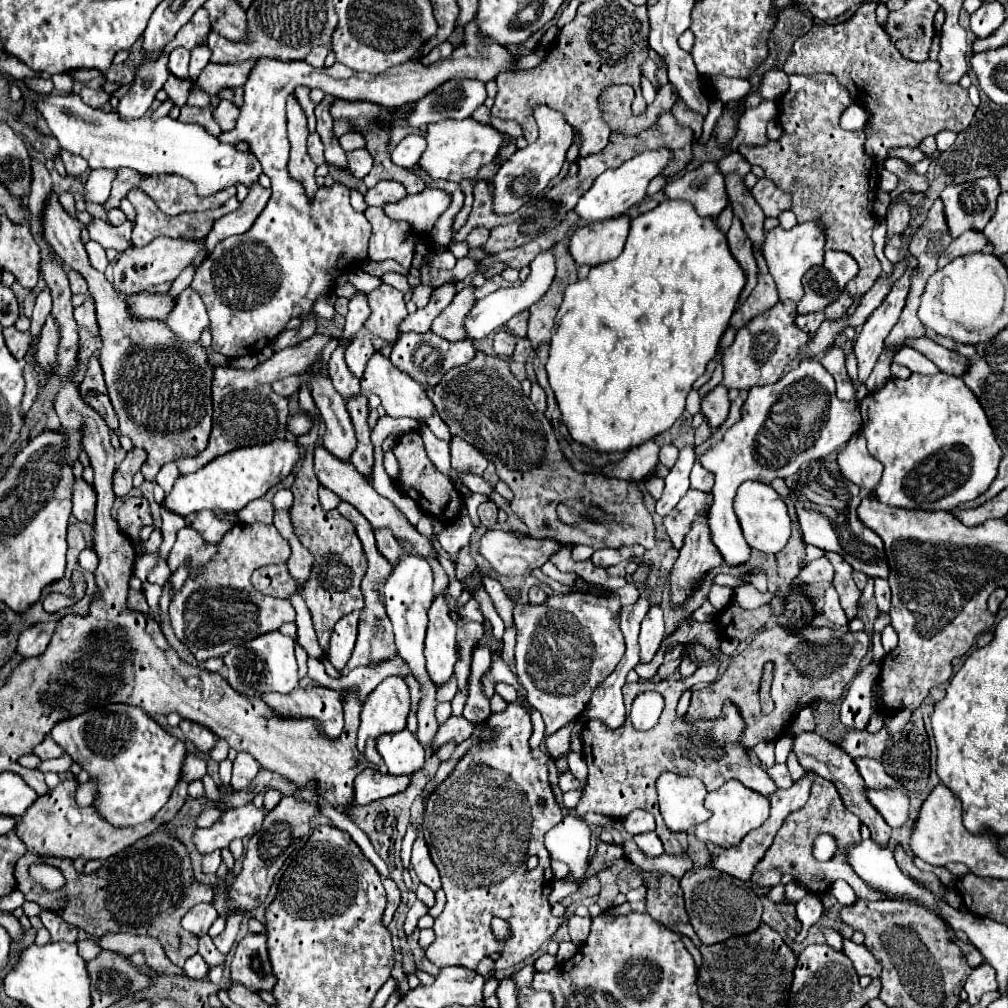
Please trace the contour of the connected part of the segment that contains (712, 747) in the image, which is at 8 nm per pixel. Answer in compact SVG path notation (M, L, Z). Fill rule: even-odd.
M643 680L625 684L625 690L623 690L625 708L631 710L631 702L635 700L635 696L650 690L663 694L665 702L661 718L653 728L647 731L635 730L629 716L625 718L625 726L621 726L621 730L605 730L601 722L585 724L581 732L581 740L583 740L583 760L589 766L589 782L575 810L577 810L577 816L595 812L595 814L619 820L619 818L625 818L625 814L631 814L631 810L643 808L655 816L657 834L665 846L665 852L687 854L687 834L685 836L673 834L671 830L667 830L663 818L659 818L655 782L663 772L697 776L703 780L707 790L717 790L721 784L735 778L763 796L771 796L777 790L777 784L771 780L765 768L759 768L749 762L747 750L743 746L737 746L737 736L743 730L743 718L737 706L733 706L733 702L723 704L723 716L715 722L703 722L703 720L685 722L683 718L675 716L677 700L681 696L681 680L679 682Z

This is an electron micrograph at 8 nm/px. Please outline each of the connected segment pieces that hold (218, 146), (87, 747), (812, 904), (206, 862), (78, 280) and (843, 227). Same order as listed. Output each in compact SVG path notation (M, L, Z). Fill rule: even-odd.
M25 92L23 98L33 98L37 110L45 116L49 130L59 140L59 146L71 154L83 156L89 168L131 168L147 176L179 174L197 186L199 196L209 196L229 184L253 184L261 174L261 164L253 154L237 152L229 144L217 142L197 124L181 124L169 116L153 122L149 118L121 120L117 112L95 110L77 94L41 96Z
M111 704L109 710L107 708L87 710L81 716L67 718L65 722L59 722L57 726L53 726L51 738L67 754L71 754L71 758L77 764L81 764L83 770L87 770L91 774L91 778L99 780L99 792L97 792L97 798L95 798L95 806L115 826L137 826L137 824L143 824L143 822L151 820L167 804L177 780L181 778L181 766L183 766L185 752L187 752L185 744L179 738L175 738L169 732L165 732L141 708L129 706L129 704Z
M808 892L804 898L797 902L796 913L801 921L801 930L794 941L801 943L806 938L809 928L818 921L823 913L821 899Z
M217 850L217 852L213 852L213 854L205 854L205 858L203 858L203 872L207 872L207 874L217 872L217 868L219 868L221 862L223 862L221 850Z
M69 270L69 282L71 282L71 292L73 294L87 294L87 286L85 280L81 278L81 274L77 274L75 270Z
M826 74L788 76L789 90L777 102L779 124L783 134L779 140L769 140L765 146L739 146L739 154L765 170L765 178L791 194L791 210L797 222L821 218L827 228L827 250L843 250L853 254L859 264L859 276L847 284L854 301L873 288L881 276L881 262L873 252L871 232L875 228L873 200L877 164L863 150L865 134L861 130L847 132L839 126L839 116L853 104L849 90L835 77Z

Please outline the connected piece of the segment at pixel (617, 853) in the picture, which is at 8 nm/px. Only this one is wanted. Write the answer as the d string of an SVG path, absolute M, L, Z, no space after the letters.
M599 842L597 844L597 852L593 858L589 858L589 870L585 872L585 882L591 878L591 876L597 876L599 872L607 870L615 860L623 858L623 850L621 846L617 844L605 844L605 842Z

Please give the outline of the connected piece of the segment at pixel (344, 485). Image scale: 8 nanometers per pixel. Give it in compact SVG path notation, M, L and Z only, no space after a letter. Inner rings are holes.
M317 448L317 450L315 450L315 474L317 474L319 482L321 482L325 488L329 488L331 492L335 492L341 500L349 502L351 506L355 506L355 508L371 522L373 528L389 528L389 530L393 532L393 536L397 536L399 540L411 544L411 546L413 546L413 554L419 556L419 558L427 558L427 556L437 558L437 550L435 550L433 542L431 542L429 538L425 538L419 530L415 530L415 526L409 524L409 520L397 510L397 506L395 506L391 500L379 496L379 494L375 492L375 488L371 486L371 482L369 482L367 478L363 478L363 476L353 468L353 464L341 462L339 458L333 458L333 454L329 454L325 448Z

